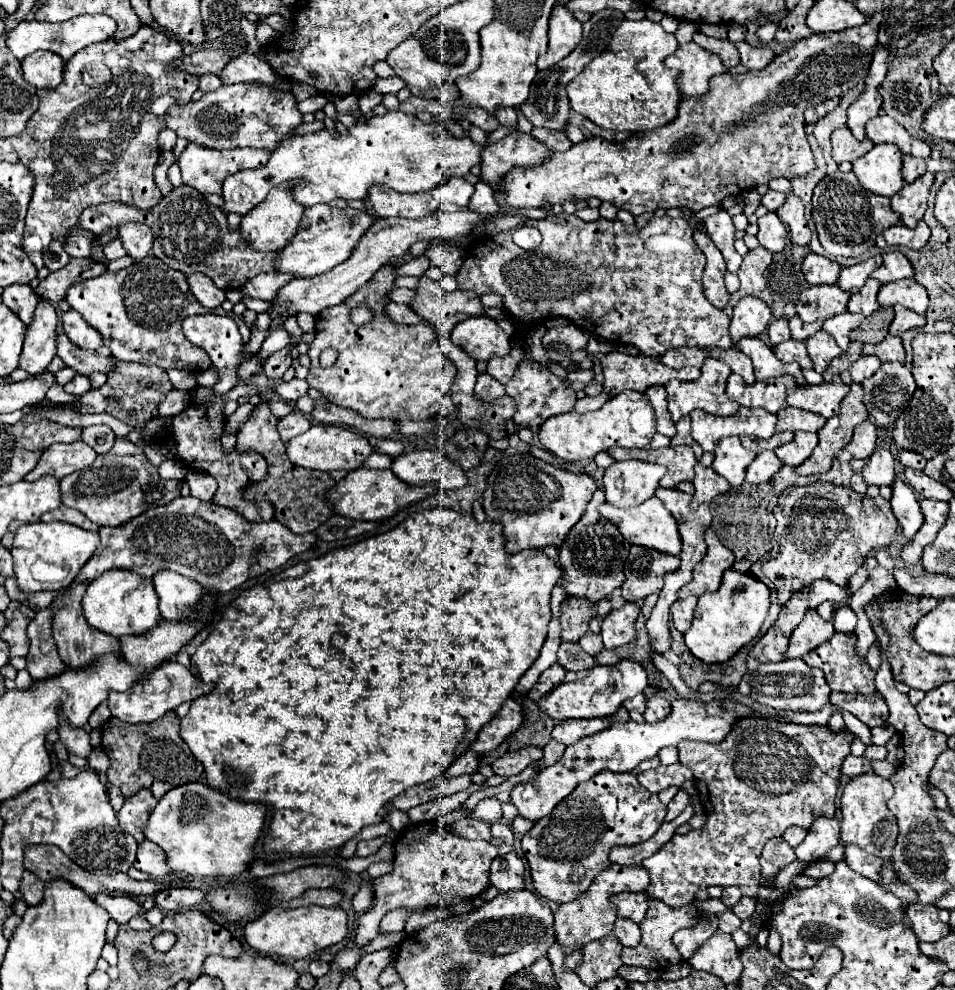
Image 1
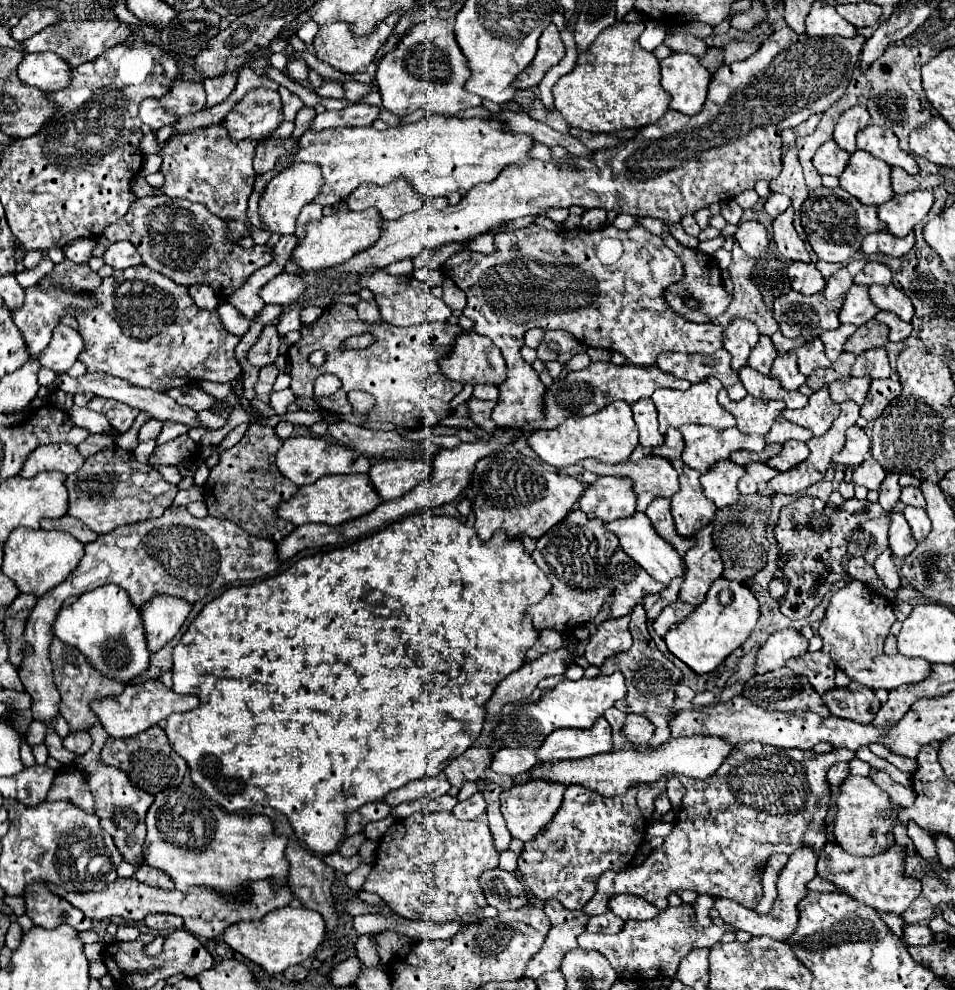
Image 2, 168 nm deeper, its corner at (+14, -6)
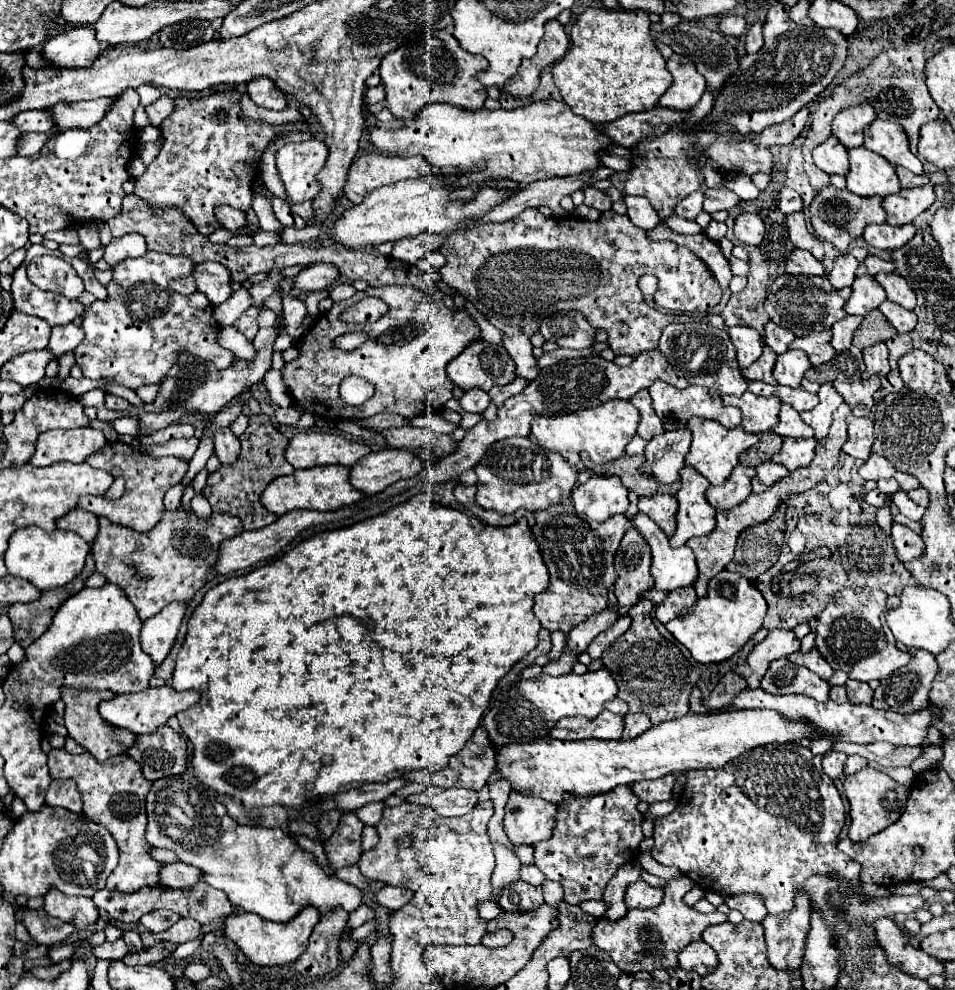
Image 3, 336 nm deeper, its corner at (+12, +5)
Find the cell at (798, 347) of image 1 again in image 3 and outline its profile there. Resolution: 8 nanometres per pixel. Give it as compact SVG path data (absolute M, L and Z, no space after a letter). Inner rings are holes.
M786 351L776 359L772 375L780 385L796 389L810 367L810 359L804 355L804 351Z

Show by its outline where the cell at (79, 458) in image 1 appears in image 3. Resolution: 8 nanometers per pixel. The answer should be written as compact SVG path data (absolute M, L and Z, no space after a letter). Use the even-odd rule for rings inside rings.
M92 427L44 431L38 437L36 451L30 457L30 463L36 467L54 465L58 461L82 463L88 455L100 451L106 443L108 439L104 437L104 433Z

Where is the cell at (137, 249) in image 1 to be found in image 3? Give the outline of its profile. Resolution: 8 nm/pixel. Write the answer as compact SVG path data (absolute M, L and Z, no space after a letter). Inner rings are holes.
M128 233L124 237L116 237L112 239L106 247L104 247L104 259L108 261L108 265L116 265L128 257L140 257L146 253L146 243L142 235L136 233Z

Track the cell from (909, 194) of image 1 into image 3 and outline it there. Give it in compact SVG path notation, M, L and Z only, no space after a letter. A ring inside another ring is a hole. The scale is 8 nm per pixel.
M928 183L916 189L900 189L894 195L886 195L882 201L882 209L886 211L886 223L906 225L912 223L932 203L934 203L934 187Z

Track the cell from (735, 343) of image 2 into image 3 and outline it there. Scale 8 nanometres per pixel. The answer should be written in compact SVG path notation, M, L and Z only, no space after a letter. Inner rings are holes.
M742 325L730 327L728 335L736 347L738 365L742 369L752 365L762 355L762 339L760 339L758 331L754 331L752 327L742 327Z

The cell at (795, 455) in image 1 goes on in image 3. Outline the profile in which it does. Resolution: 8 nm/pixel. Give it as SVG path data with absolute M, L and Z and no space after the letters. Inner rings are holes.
M786 437L780 453L776 453L772 457L772 461L784 465L792 473L792 471L796 471L800 467L808 467L812 463L814 449L816 449L816 439L788 439Z

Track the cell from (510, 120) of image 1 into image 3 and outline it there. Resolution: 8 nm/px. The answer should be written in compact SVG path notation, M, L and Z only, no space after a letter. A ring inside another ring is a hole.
M436 31L382 59L380 77L386 89L386 107L404 121L412 121L428 103L450 103L466 111L478 111L484 107L488 93L476 75L486 69L488 61L484 57L466 53L448 31Z

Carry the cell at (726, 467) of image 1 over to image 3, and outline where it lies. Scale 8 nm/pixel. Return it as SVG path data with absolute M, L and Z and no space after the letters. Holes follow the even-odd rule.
M736 465L728 483L718 485L718 487L710 487L706 491L708 503L716 509L732 509L732 507L740 505L752 493L750 483L752 483L754 475L756 475L756 469Z

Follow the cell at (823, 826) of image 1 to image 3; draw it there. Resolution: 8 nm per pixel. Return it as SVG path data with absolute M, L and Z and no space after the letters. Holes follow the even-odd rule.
M798 895L796 907L790 915L768 915L764 921L766 955L778 971L798 971L804 959L806 937L810 931L810 903L808 897Z

